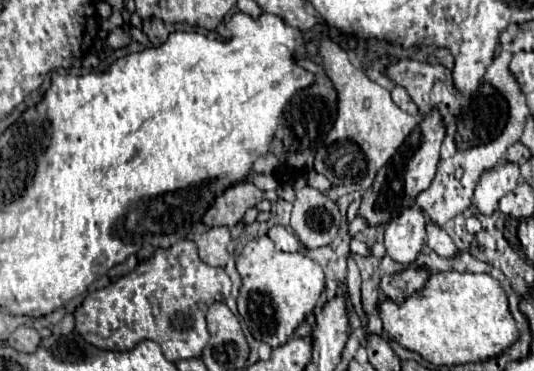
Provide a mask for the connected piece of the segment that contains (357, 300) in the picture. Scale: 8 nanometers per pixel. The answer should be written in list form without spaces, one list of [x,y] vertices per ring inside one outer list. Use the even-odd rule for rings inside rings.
[[[351,255],[347,258],[347,266],[347,287],[350,302],[357,315],[361,316],[361,320],[365,322],[365,320],[367,320],[367,316],[363,314],[361,304],[361,275],[359,268]]]

